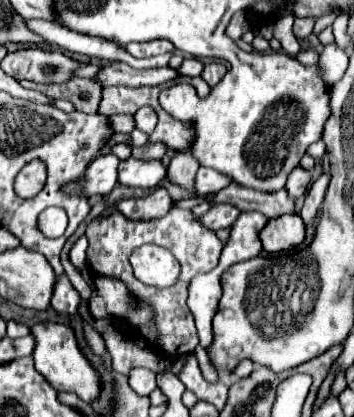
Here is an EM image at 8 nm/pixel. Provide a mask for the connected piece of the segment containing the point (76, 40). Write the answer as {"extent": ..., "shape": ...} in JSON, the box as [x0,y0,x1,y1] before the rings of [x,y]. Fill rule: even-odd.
{"extent":[25,20,173,68],"shape":[[[25,20],[25,24],[53,48],[71,50],[71,52],[79,52],[79,54],[87,54],[87,56],[97,56],[97,58],[121,60],[121,62],[125,62],[133,68],[161,68],[161,66],[167,66],[169,58],[173,56],[173,54],[163,54],[163,56],[155,56],[155,58],[137,60],[125,48],[119,48],[115,42],[101,40],[101,38],[91,38],[91,36],[85,36],[85,34],[67,30],[67,28],[59,26],[57,22]]]}

